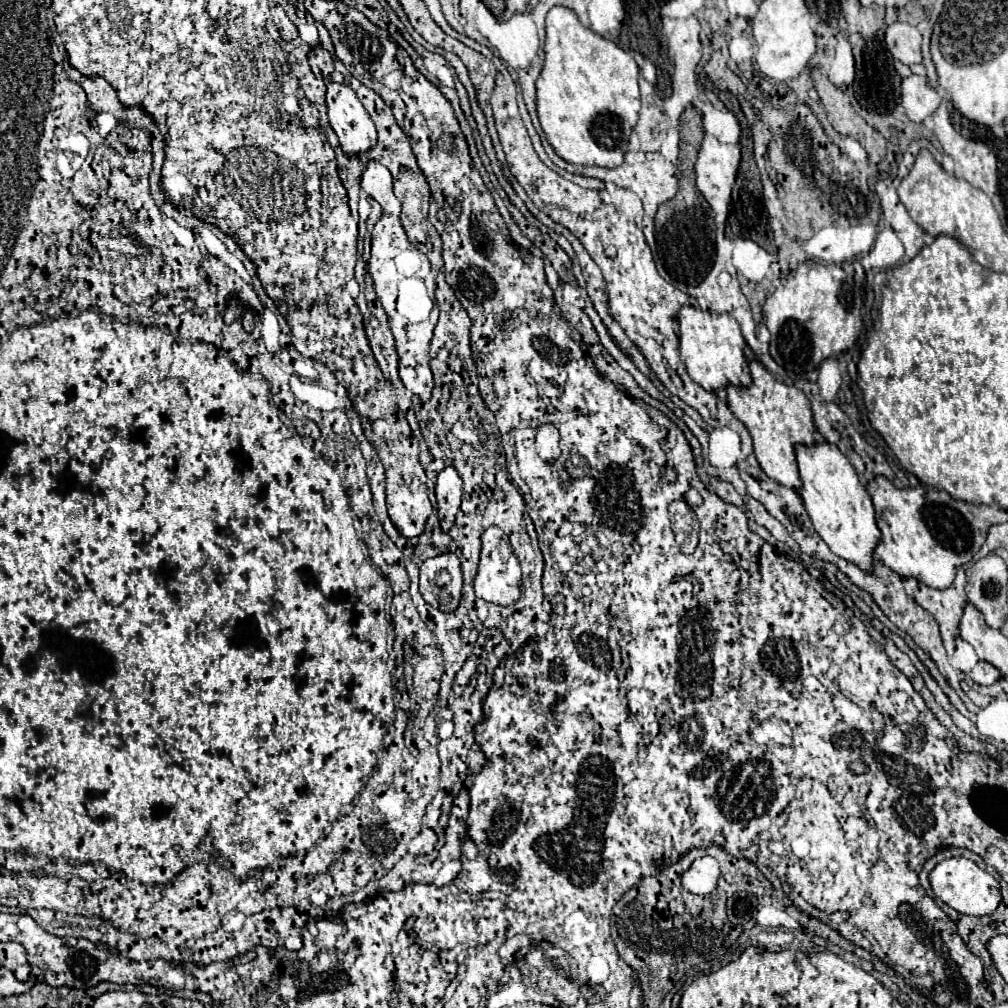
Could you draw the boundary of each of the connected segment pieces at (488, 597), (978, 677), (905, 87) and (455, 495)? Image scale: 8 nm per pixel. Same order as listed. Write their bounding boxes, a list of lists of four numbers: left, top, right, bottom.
[[474,527,522,605],[970,661,1002,685],[902,75,940,123],[436,467,462,531]]

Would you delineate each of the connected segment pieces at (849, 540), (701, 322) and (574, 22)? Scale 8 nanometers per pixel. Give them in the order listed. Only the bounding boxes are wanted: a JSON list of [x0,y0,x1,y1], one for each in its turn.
[[794,443,880,569],[678,305,750,391],[536,5,638,167]]

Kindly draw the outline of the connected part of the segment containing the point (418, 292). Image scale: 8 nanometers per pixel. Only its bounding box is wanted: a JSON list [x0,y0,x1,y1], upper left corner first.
[362,161,438,401]

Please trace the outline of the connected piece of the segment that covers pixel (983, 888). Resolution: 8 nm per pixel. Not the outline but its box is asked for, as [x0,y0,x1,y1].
[930,857,1002,917]

